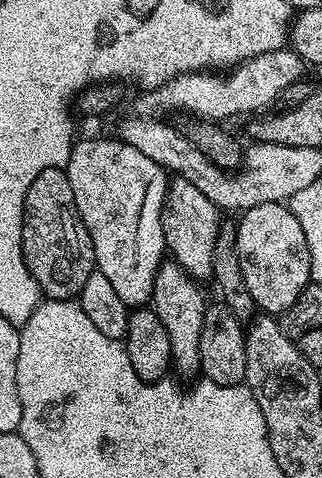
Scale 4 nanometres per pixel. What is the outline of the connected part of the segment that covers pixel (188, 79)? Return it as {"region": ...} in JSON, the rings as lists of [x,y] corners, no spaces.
{"region":[[[284,47],[246,60],[225,74],[187,72],[184,76],[178,76],[167,84],[159,84],[157,88],[147,91],[141,111],[146,114],[162,114],[165,108],[187,108],[206,122],[226,122],[222,120],[237,112],[258,114],[266,110],[278,95],[281,97],[285,94],[288,86],[303,79],[302,68],[304,69],[304,61],[289,47]]]}

